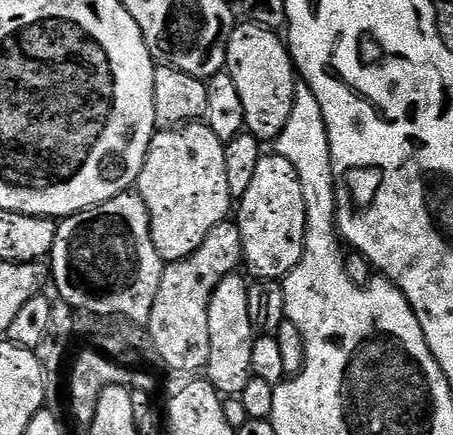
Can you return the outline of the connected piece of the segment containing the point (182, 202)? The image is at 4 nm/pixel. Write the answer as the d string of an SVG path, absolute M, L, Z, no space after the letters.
M203 121L156 130L139 174L137 194L145 201L153 245L164 264L189 257L209 237L209 229L224 222L233 211L225 177L225 145Z

